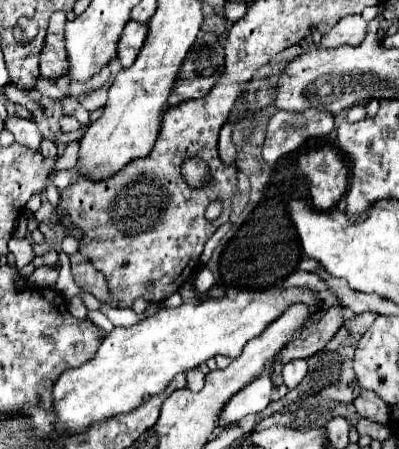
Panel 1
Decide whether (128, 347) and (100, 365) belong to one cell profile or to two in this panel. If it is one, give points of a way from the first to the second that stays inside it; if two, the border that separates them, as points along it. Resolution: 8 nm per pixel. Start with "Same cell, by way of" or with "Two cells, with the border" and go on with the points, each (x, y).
Same cell, by way of (117, 354)

